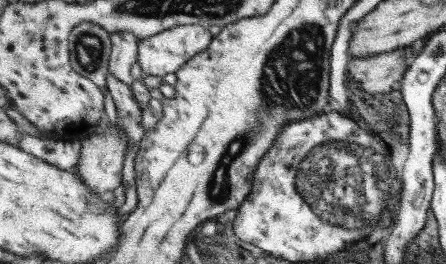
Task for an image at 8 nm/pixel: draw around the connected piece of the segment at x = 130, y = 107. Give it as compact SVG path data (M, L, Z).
M109 74L108 89L117 110L119 123L128 135L129 148L134 144L140 145L146 133L142 127L142 109L131 87Z

